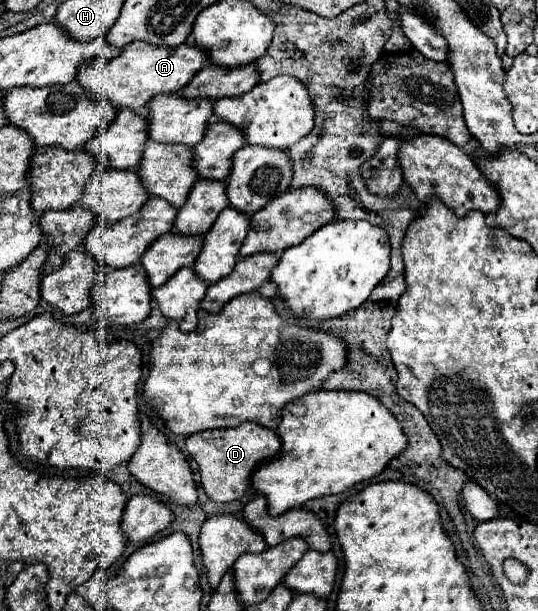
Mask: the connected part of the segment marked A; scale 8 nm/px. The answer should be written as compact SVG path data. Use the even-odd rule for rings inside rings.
M133 41L125 45L123 53L111 61L91 59L81 67L79 83L99 99L109 99L117 109L133 109L139 115L149 115L149 99L165 91L179 91L193 79L193 75L207 63L205 51L195 43L183 43L181 47L151 47L151 43Z

